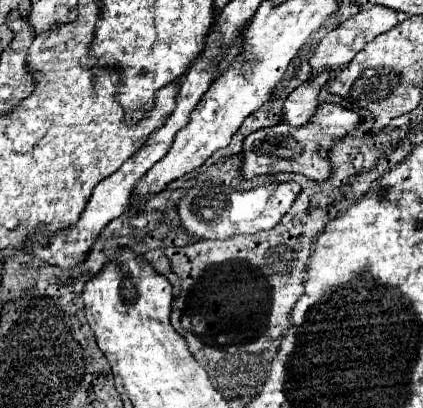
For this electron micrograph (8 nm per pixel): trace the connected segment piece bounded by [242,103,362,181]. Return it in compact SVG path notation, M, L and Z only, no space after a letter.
M324 103L316 109L314 117L304 127L288 127L286 123L280 123L278 127L266 127L262 131L256 131L244 139L242 175L250 179L262 173L302 173L308 179L326 181L332 175L328 159L330 149L348 133L352 133L358 123L362 123L362 117L352 109L336 103Z

